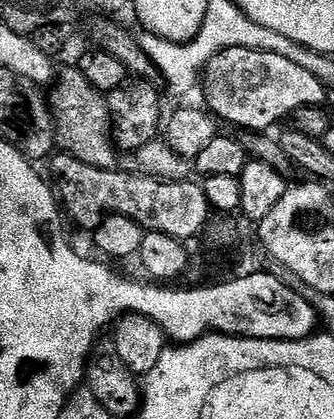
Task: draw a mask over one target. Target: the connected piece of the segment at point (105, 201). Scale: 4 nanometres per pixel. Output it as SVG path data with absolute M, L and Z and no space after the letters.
M66 153L54 154L49 163L49 177L66 216L70 216L87 233L101 225L104 215L113 214L129 217L146 232L161 233L161 217L157 217L157 213L161 213L161 209L165 209L165 213L181 213L181 205L173 205L181 193L173 193L173 189L195 189L200 185L189 179L167 182L114 169L99 169Z

